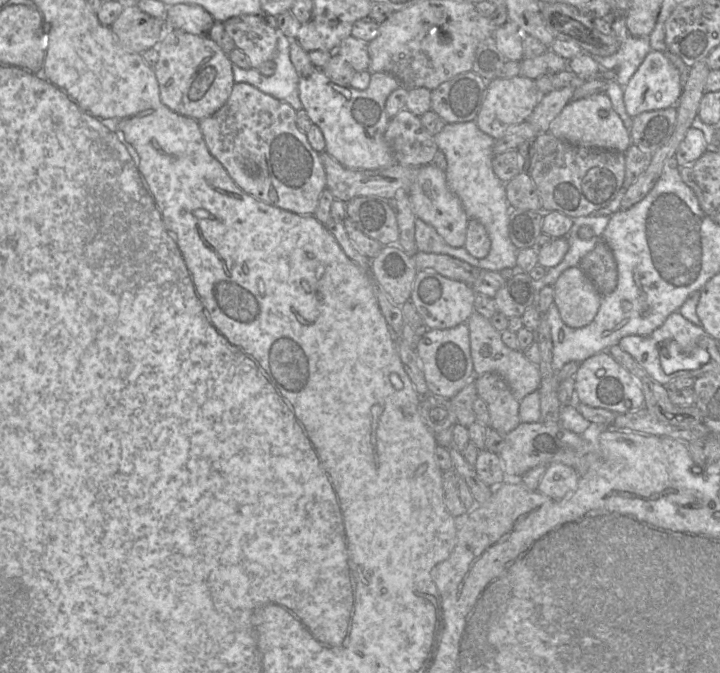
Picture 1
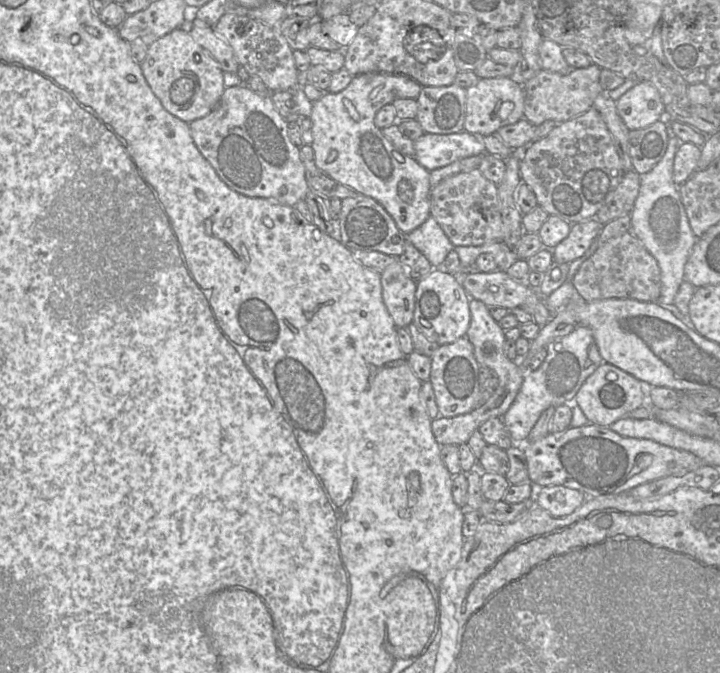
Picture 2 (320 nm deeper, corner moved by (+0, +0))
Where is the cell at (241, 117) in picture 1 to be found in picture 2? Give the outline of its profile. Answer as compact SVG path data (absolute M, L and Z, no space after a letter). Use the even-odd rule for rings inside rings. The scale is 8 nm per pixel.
M247 85L226 87L218 105L205 117L197 119L190 124L191 136L197 149L206 161L212 166L219 178L232 190L248 197L260 197L282 205L294 206L298 201L304 200L309 187L305 178L305 168L300 159L299 149L294 145L288 135L288 123L276 110L270 96L261 96L253 92Z

